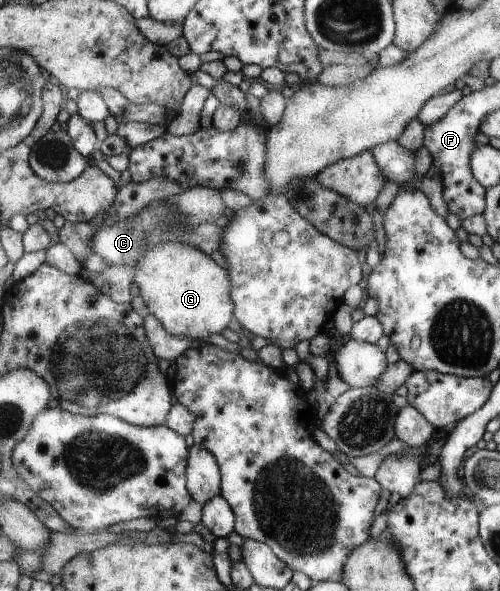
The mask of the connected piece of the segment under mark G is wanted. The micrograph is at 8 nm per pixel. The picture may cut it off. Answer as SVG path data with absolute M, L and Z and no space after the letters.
M167 241L152 246L133 271L139 296L169 334L202 341L206 335L221 334L233 318L227 272L193 245Z

